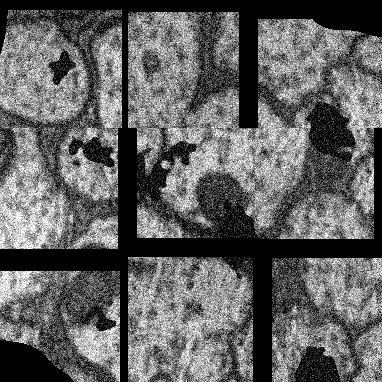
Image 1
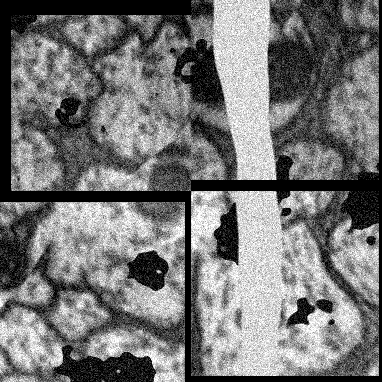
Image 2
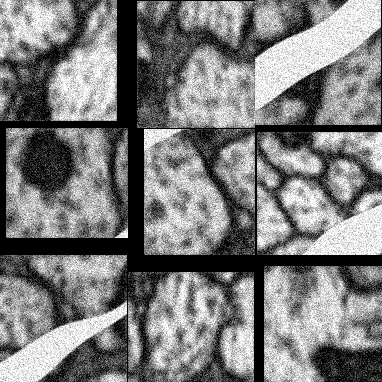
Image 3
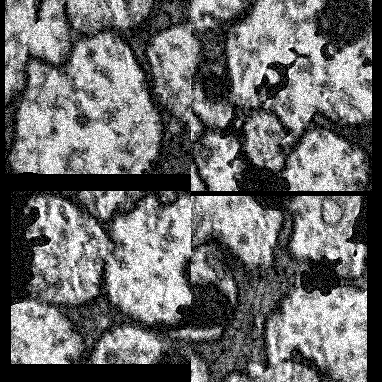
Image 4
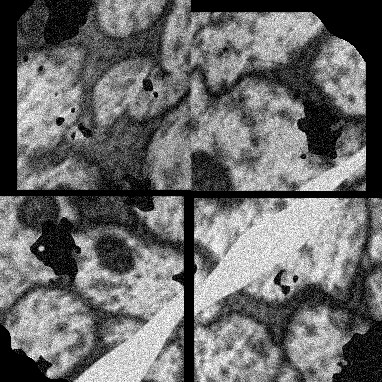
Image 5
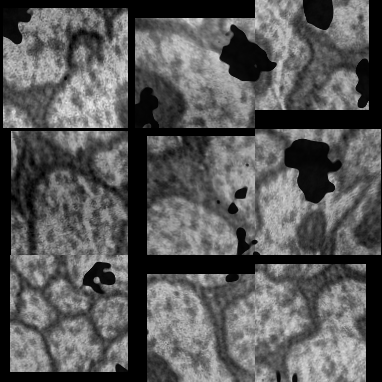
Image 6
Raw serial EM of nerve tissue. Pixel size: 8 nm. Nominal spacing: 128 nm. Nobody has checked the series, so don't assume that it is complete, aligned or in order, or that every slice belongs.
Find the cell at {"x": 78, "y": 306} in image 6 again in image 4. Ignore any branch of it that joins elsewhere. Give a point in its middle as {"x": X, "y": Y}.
{"x": 208, "y": 96}

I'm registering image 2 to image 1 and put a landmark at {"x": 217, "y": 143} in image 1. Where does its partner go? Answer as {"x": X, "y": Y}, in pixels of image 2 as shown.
{"x": 168, "y": 239}

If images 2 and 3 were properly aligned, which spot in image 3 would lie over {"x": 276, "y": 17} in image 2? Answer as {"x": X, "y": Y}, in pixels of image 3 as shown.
{"x": 142, "y": 16}

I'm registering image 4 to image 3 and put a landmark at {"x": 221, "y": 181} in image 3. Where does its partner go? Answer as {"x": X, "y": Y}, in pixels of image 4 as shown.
{"x": 149, "y": 76}

